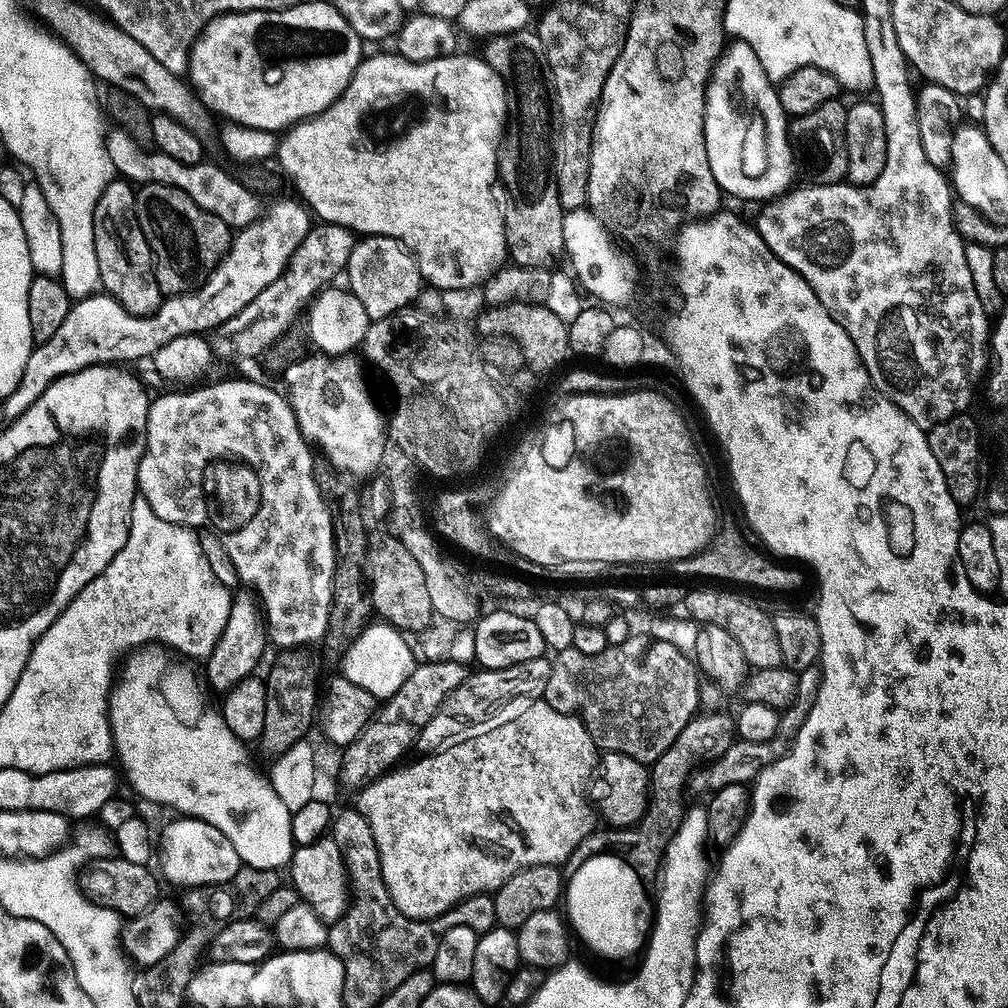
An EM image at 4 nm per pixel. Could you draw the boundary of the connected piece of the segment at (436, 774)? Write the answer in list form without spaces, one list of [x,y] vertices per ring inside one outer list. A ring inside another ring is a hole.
[[[542,698],[535,700],[532,704],[528,704],[526,710],[522,710],[522,714],[518,714],[518,718],[505,722],[502,726],[494,726],[494,730],[486,730],[474,738],[466,738],[466,742],[458,742],[458,746],[450,746],[441,752],[424,754],[416,759],[420,760],[406,765],[405,768],[397,767],[395,770],[381,775],[379,780],[373,780],[365,784],[358,792],[358,796],[360,796],[358,810],[362,815],[367,816],[370,822],[370,830],[374,834],[374,842],[380,855],[380,869],[382,870],[382,878],[386,882],[386,890],[390,894],[394,906],[398,906],[398,910],[403,916],[408,916],[414,921],[429,922],[428,920],[442,915],[443,912],[451,913],[461,900],[470,899],[472,896],[481,894],[495,893],[497,888],[503,886],[521,868],[529,868],[539,864],[559,865],[561,863],[560,803],[563,800],[569,800],[572,803],[568,808],[568,812],[572,815],[573,822],[580,824],[582,835],[590,835],[592,827],[595,826],[596,820],[598,821],[593,805],[591,808],[590,805],[584,804],[588,800],[587,794],[584,793],[588,788],[588,779],[591,778],[592,771],[595,768],[597,771],[598,768],[596,743],[590,738],[590,734],[580,717],[562,714],[558,710],[554,710],[554,706],[550,706]]]

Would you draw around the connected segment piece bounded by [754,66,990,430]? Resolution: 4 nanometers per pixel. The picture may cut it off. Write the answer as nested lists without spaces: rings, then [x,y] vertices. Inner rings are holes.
[[[876,66],[872,69],[872,83],[877,96],[875,99],[880,105],[882,118],[886,122],[886,166],[882,174],[878,174],[876,181],[863,186],[841,182],[812,184],[807,186],[808,188],[793,187],[779,198],[768,200],[761,207],[764,209],[761,210],[760,217],[754,220],[754,227],[766,242],[768,249],[779,260],[789,264],[812,287],[814,294],[818,294],[822,306],[826,306],[829,314],[844,327],[846,334],[850,334],[860,355],[860,362],[866,366],[872,384],[877,390],[886,398],[890,398],[890,402],[897,404],[918,427],[927,430],[933,428],[938,422],[946,422],[946,418],[969,411],[968,403],[972,400],[972,391],[975,390],[980,375],[982,375],[981,380],[985,375],[984,359],[989,359],[990,356],[990,316],[983,312],[982,303],[975,290],[974,279],[971,278],[970,269],[966,264],[965,241],[957,234],[956,223],[952,220],[954,192],[950,187],[949,177],[941,169],[933,166],[926,158],[926,150],[922,150],[922,138],[918,134],[916,117],[916,92],[908,81],[909,69],[904,68]]]

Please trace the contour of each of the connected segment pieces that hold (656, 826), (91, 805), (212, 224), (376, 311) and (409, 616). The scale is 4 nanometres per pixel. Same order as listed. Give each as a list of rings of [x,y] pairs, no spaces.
[[[726,714],[697,715],[683,727],[678,738],[650,766],[648,808],[644,812],[642,829],[644,828],[645,840],[652,842],[657,852],[667,848],[682,824],[686,811],[684,788],[694,766],[694,756],[704,755],[706,750],[714,747],[718,740],[731,739],[734,733],[735,719],[730,714],[729,716]]]
[[[107,763],[103,764],[86,764],[83,768],[66,768],[63,772],[42,772],[39,773],[39,777],[36,780],[30,780],[31,772],[23,772],[17,768],[8,768],[8,780],[12,780],[12,804],[28,804],[25,812],[53,812],[54,814],[62,814],[69,818],[75,818],[75,816],[92,816],[95,817],[99,813],[100,808],[105,804],[111,796],[117,795],[118,788],[116,788],[116,776],[118,780],[118,772],[115,767],[109,766]]]
[[[140,184],[136,188],[136,213],[152,251],[156,281],[165,297],[196,291],[232,247],[233,229],[214,213],[199,208],[181,188]]]
[[[364,236],[353,243],[346,269],[347,287],[362,302],[370,320],[378,321],[403,313],[420,292],[422,277],[411,252],[389,236]]]
[[[373,531],[368,536],[366,580],[370,585],[372,609],[383,623],[391,624],[405,634],[424,632],[431,626],[434,613],[426,587],[426,574],[422,574],[422,566],[418,566],[414,554],[410,554],[391,531]]]

